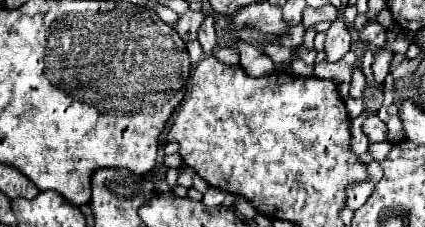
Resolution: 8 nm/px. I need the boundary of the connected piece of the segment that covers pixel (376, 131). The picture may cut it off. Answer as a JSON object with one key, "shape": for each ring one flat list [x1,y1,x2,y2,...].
{"shape":[[369,117,363,123,363,133,369,137,371,143,375,143,375,141,385,141,389,129,387,129,387,125,379,117]]}

